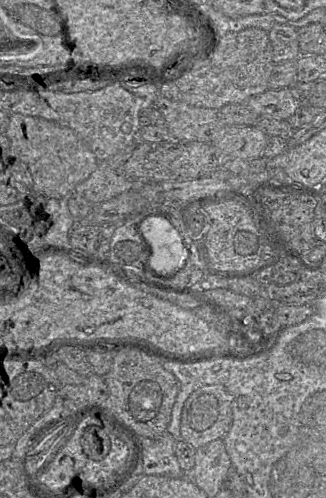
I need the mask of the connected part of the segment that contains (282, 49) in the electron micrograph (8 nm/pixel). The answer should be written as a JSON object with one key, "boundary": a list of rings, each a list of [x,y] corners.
{"boundary":[[[288,23],[276,24],[268,33],[273,49],[273,62],[280,64],[301,56],[298,29]]]}

